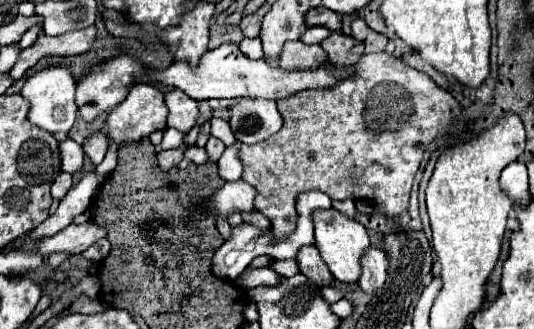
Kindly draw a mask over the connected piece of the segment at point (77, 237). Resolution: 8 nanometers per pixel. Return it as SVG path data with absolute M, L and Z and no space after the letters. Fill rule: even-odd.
M88 221L82 225L72 223L66 229L62 229L60 233L56 233L54 237L46 237L40 243L38 251L44 257L48 257L50 253L60 253L60 251L82 253L102 237L106 237L106 229L102 225L96 225L94 221Z

